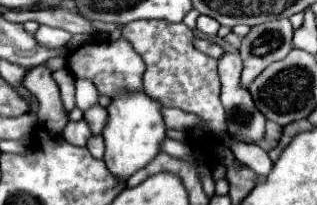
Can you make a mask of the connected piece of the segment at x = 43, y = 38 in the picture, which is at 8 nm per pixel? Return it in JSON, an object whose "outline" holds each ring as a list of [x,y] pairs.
{"outline":[[[44,25],[34,33],[34,37],[36,37],[38,43],[42,43],[44,47],[50,47],[50,49],[54,49],[54,47],[68,47],[68,43],[72,39],[72,35],[68,31],[52,29],[52,27],[44,27]]]}

